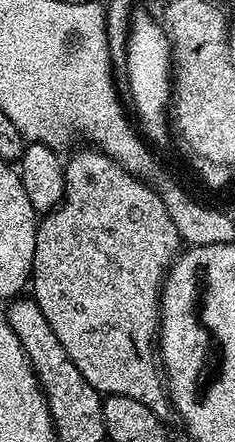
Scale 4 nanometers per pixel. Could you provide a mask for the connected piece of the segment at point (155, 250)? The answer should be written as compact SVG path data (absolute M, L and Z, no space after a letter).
M89 149L79 151L73 159L68 159L65 162L65 195L63 200L40 219L35 236L31 297L39 304L43 316L47 316L47 324L51 324L51 332L55 332L55 336L59 336L59 344L63 344L67 356L71 356L75 368L79 368L79 372L83 372L83 380L87 380L87 384L91 384L91 388L95 388L97 393L102 396L111 394L131 396L131 400L139 400L139 404L147 404L147 408L151 408L151 412L155 412L155 416L165 420L168 419L168 414L171 414L171 399L163 367L159 361L161 288L165 285L165 275L168 274L170 266L177 261L178 254L182 253L183 241L179 234L179 228L175 226L175 220L171 220L171 216L163 204L160 193L154 190L148 181L136 178L131 172L124 170L114 158L107 156L102 150Z

